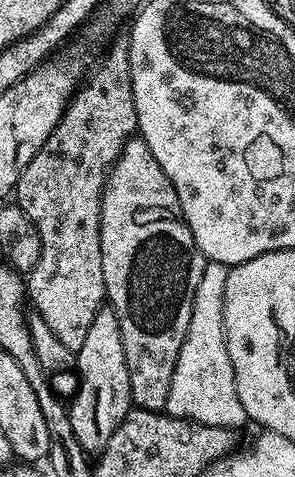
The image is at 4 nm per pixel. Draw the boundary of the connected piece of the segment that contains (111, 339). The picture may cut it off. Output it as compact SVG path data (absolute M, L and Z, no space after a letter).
M103 307L98 311L91 322L91 328L87 330L87 340L81 349L76 350L76 354L81 385L71 398L67 410L75 439L86 454L97 455L105 448L111 435L115 435L131 408L123 331L119 327L117 312L113 308Z

